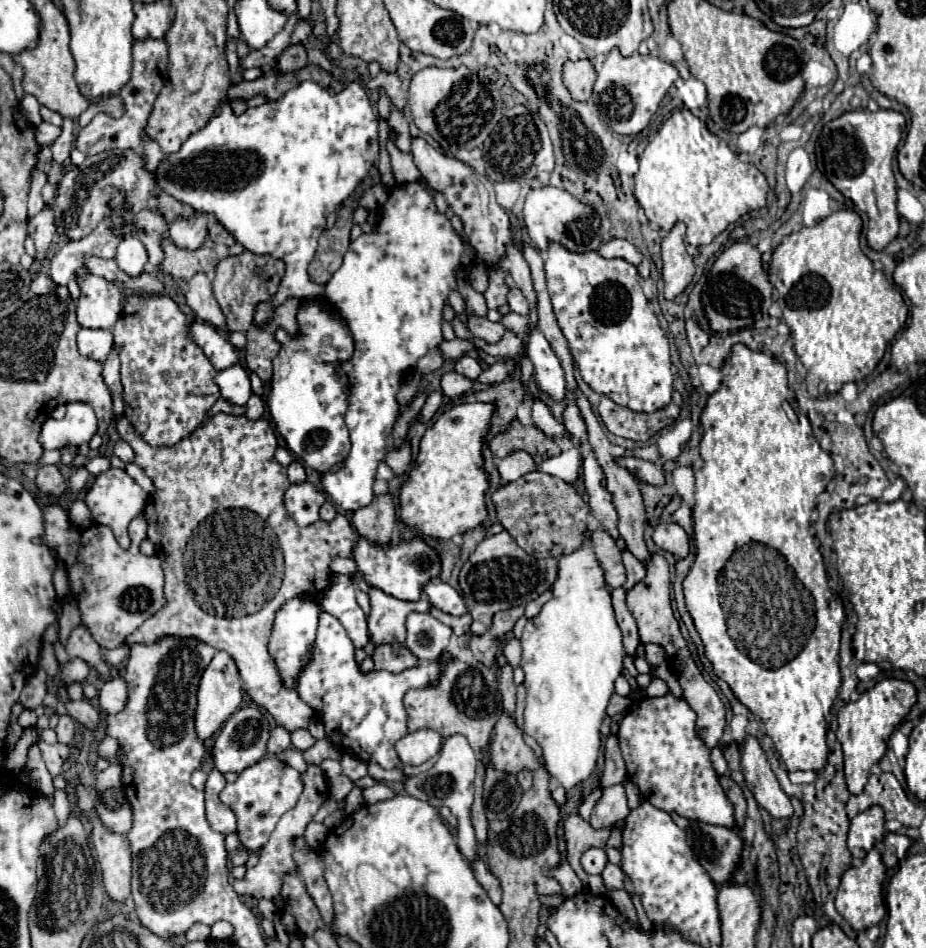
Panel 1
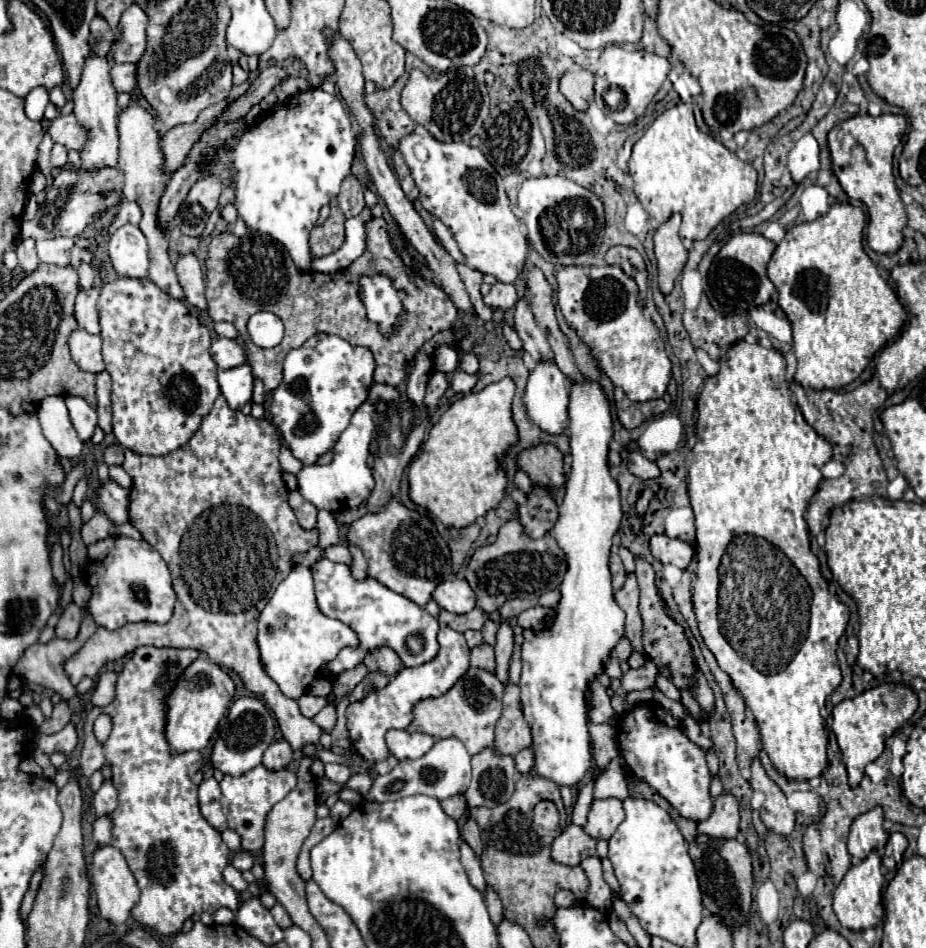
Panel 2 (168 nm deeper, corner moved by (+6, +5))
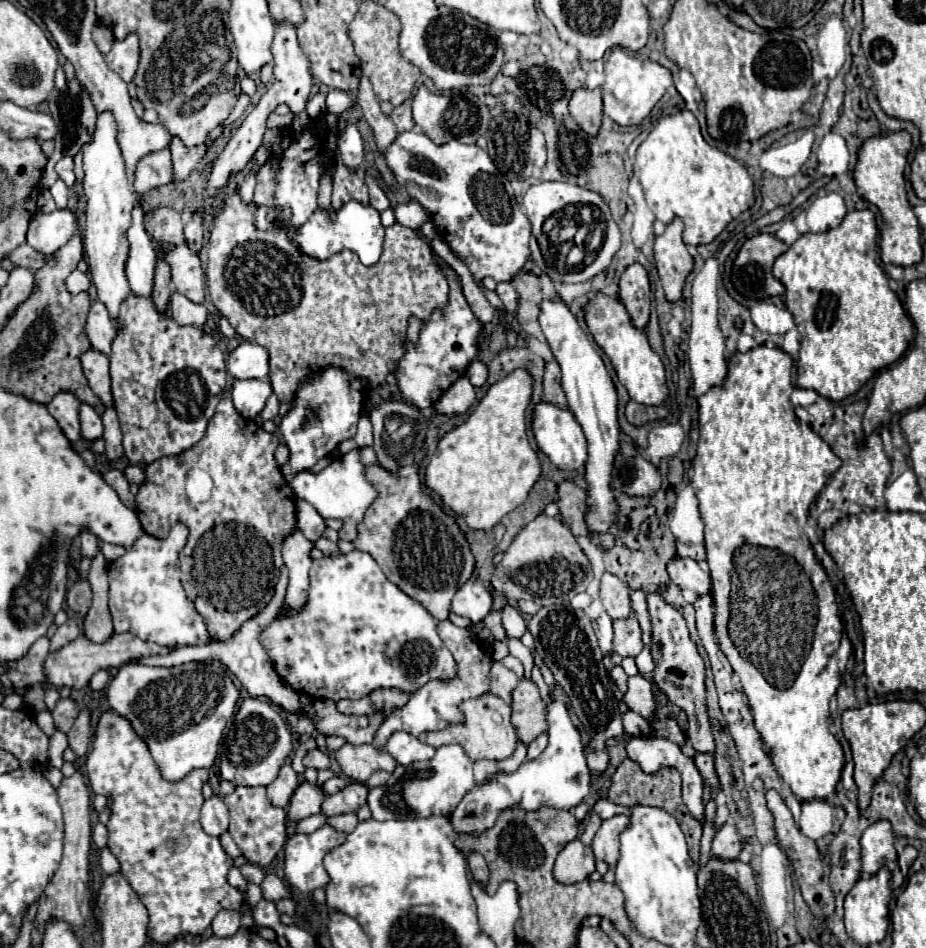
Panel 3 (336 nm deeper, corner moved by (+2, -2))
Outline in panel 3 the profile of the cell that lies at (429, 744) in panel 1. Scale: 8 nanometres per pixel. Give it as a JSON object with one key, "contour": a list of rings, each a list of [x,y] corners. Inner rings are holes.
{"contour":[[[397,731],[387,739],[385,751],[399,765],[411,765],[415,761],[429,761],[435,755],[433,747],[429,747],[427,743],[421,743],[417,737],[403,731]]]}

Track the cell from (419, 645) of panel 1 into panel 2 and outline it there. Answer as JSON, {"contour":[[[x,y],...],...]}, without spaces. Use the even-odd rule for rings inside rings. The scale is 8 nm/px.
{"contour":[[[327,558],[315,562],[311,566],[311,572],[315,580],[315,594],[317,594],[319,610],[329,618],[337,618],[343,624],[347,624],[359,638],[359,646],[341,648],[337,658],[323,666],[323,674],[337,676],[343,670],[355,668],[365,658],[365,654],[377,646],[393,648],[399,654],[403,666],[421,666],[437,654],[439,622],[429,612],[425,612],[421,606],[411,602],[409,598],[389,590],[387,586],[379,584],[373,578],[365,578],[363,582],[357,582],[351,576],[351,566],[335,564]]]}

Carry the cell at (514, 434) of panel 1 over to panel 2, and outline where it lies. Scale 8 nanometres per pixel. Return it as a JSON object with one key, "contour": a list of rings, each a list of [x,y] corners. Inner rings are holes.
{"contour":[[[537,444],[527,450],[521,450],[517,464],[531,482],[557,488],[565,484],[565,472],[563,472],[563,454],[553,444]]]}

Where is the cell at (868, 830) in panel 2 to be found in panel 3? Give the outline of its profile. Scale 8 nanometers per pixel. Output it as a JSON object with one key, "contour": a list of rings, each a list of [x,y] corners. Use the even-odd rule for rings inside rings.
{"contour":[[[889,821],[873,823],[861,837],[861,861],[863,871],[875,875],[887,861],[897,859],[895,851],[895,833]]]}

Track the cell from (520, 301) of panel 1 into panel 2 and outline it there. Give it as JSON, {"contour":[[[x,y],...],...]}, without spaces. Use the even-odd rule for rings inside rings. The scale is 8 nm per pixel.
{"contour":[[[495,282],[491,286],[491,292],[485,296],[485,304],[493,306],[493,308],[501,308],[501,310],[509,310],[513,308],[517,302],[517,292],[513,284],[503,284],[503,282]]]}

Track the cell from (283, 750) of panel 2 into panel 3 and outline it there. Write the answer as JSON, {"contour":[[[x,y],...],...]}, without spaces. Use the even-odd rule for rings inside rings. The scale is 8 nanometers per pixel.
{"contour":[[[287,763],[285,767],[281,767],[279,777],[267,785],[267,799],[271,801],[273,807],[281,807],[285,809],[289,805],[291,795],[295,793],[295,789],[299,787],[299,779],[297,773],[293,771],[293,767]]]}

